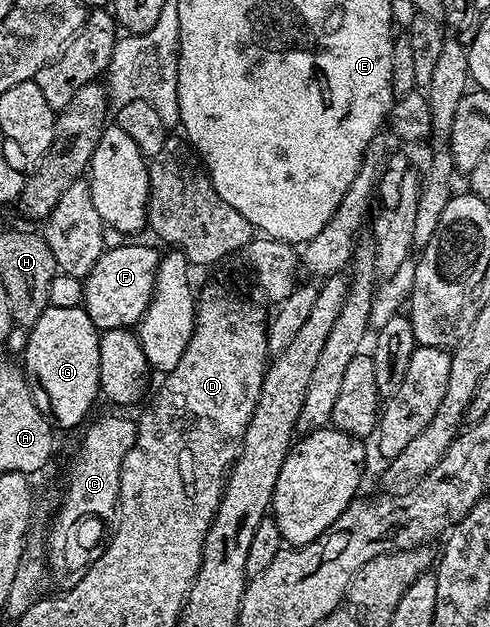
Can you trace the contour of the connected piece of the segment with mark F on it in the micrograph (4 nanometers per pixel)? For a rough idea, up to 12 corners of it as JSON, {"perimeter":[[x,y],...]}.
{"perimeter":[[104,248],[81,281],[96,329],[138,326],[160,251]]}

